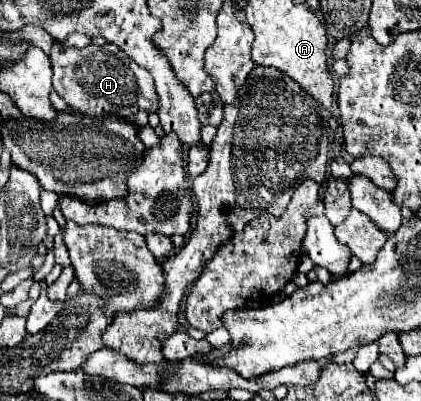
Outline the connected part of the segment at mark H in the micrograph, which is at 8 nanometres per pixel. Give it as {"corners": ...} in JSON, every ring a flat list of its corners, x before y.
{"corners":[[53,42,49,58,53,64,53,90,81,114,119,114,123,118,133,118,139,110,157,110,157,96,151,74,141,70,141,66,125,56,123,50,119,50,115,44,89,44,85,48,73,48,63,46,63,42]]}

